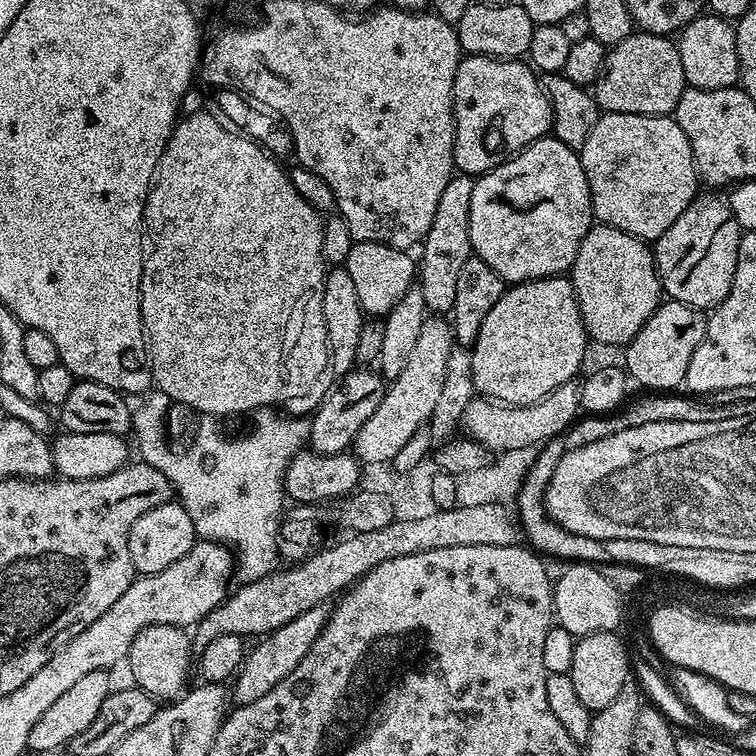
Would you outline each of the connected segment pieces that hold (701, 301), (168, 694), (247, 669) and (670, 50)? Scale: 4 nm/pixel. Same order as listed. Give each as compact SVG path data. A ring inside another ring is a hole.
M697 195L695 200L678 214L674 226L666 230L654 241L654 255L656 257L656 275L660 278L663 295L670 300L677 300L691 308L711 310L723 302L726 294L730 294L730 286L734 282L734 270L738 262L738 246L742 230L728 209L727 203L716 196Z
M146 626L138 630L126 657L131 683L157 702L172 702L185 691L188 667L194 664L194 644L189 633L174 626ZM188 635L188 636L187 636Z
M319 604L306 610L305 614L300 614L298 618L292 619L286 626L257 639L253 643L256 645L253 648L251 645L247 649L244 661L240 663L240 671L236 673L234 683L230 688L231 699L236 700L237 705L249 704L262 698L262 694L268 694L306 656L310 646L317 640L318 634L324 628L329 615L329 609L324 604Z
M633 31L622 42L611 45L604 57L604 71L594 85L596 104L604 112L667 116L675 113L685 90L680 49L668 36Z

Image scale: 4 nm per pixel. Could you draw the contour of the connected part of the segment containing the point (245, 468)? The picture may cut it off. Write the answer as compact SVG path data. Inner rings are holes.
M152 390L143 397L140 405L132 408L131 439L134 448L140 451L139 459L158 470L172 484L178 503L190 514L194 530L201 540L217 540L227 544L234 553L234 576L241 585L254 582L263 576L269 576L277 567L276 560L281 559L280 528L282 513L286 508L284 490L284 471L289 462L305 447L308 435L312 432L312 422L305 416L283 416L280 410L269 406L257 408L254 412L256 421L249 432L241 436L227 436L212 418L201 419L196 433L192 436L188 448L179 452L164 441L164 419L168 416L170 401L165 392Z

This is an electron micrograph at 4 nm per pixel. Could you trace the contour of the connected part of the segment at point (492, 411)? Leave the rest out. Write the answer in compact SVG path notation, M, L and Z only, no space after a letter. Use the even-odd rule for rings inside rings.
M569 382L558 386L550 394L546 394L546 398L533 404L508 407L487 398L473 398L466 406L462 428L463 431L468 431L465 433L471 439L479 444L485 444L493 454L508 451L520 452L531 444L540 446L556 436L561 436L576 423L581 412L580 384Z

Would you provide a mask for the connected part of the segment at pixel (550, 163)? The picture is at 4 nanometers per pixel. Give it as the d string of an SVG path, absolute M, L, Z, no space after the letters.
M549 134L543 136L541 140L536 140L530 146L526 146L520 152L509 156L504 163L499 164L496 168L491 168L484 175L475 177L475 181L474 194L470 197L470 230L468 231L470 246L476 257L482 262L486 262L486 266L490 266L490 270L494 270L494 274L498 274L509 285L514 285L525 284L527 280L537 280L547 276L563 276L571 269L574 258L578 254L578 246L582 246L582 238L586 238L586 234L592 229L594 223L590 186L586 182L586 170L582 170L582 162L577 149L566 146L555 136Z

